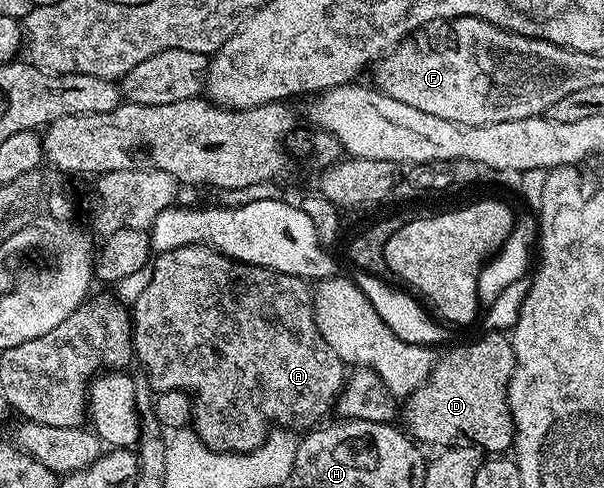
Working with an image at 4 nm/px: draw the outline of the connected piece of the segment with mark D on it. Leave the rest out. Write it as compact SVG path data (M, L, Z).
M506 333L503 334L487 334L484 338L479 338L476 342L467 342L464 346L455 346L448 352L444 358L440 357L436 361L435 367L431 369L431 374L424 380L418 388L411 394L407 395L401 406L401 422L405 427L406 433L414 438L416 443L424 444L428 442L434 448L447 448L452 444L458 443L460 439L466 440L470 445L478 448L480 451L486 452L491 456L499 456L504 452L510 451L515 445L515 425L513 424L513 416L509 412L509 400L507 399L507 389L509 388L509 380L513 376L513 368L515 367L515 357L513 356L513 348L511 347L511 339Z

